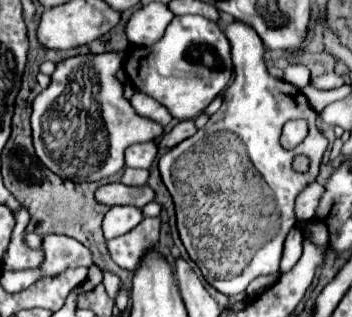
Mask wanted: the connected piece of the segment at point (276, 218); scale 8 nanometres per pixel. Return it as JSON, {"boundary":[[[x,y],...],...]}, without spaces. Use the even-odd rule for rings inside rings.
{"boundary":[[[233,22],[225,30],[231,48],[233,48],[233,66],[235,66],[235,80],[227,88],[227,106],[223,110],[223,116],[217,120],[217,132],[199,130],[195,136],[183,140],[173,150],[167,150],[159,158],[159,170],[161,178],[169,178],[167,190],[173,196],[175,210],[177,210],[177,228],[183,246],[187,248],[191,260],[199,266],[203,278],[221,294],[225,296],[239,296],[245,292],[249,282],[261,274],[273,274],[279,270],[283,240],[287,232],[295,226],[295,214],[293,214],[293,202],[295,196],[317,178],[319,164],[323,158],[323,152],[327,148],[325,134],[317,128],[319,114],[309,106],[305,94],[291,86],[285,80],[277,80],[267,72],[267,66],[263,62],[263,42],[243,22]],[[307,116],[311,124],[311,132],[303,144],[299,144],[293,150],[283,150],[279,146],[281,128],[287,120],[303,118]],[[295,156],[307,156],[309,158],[309,170],[297,172],[293,168]]]}

